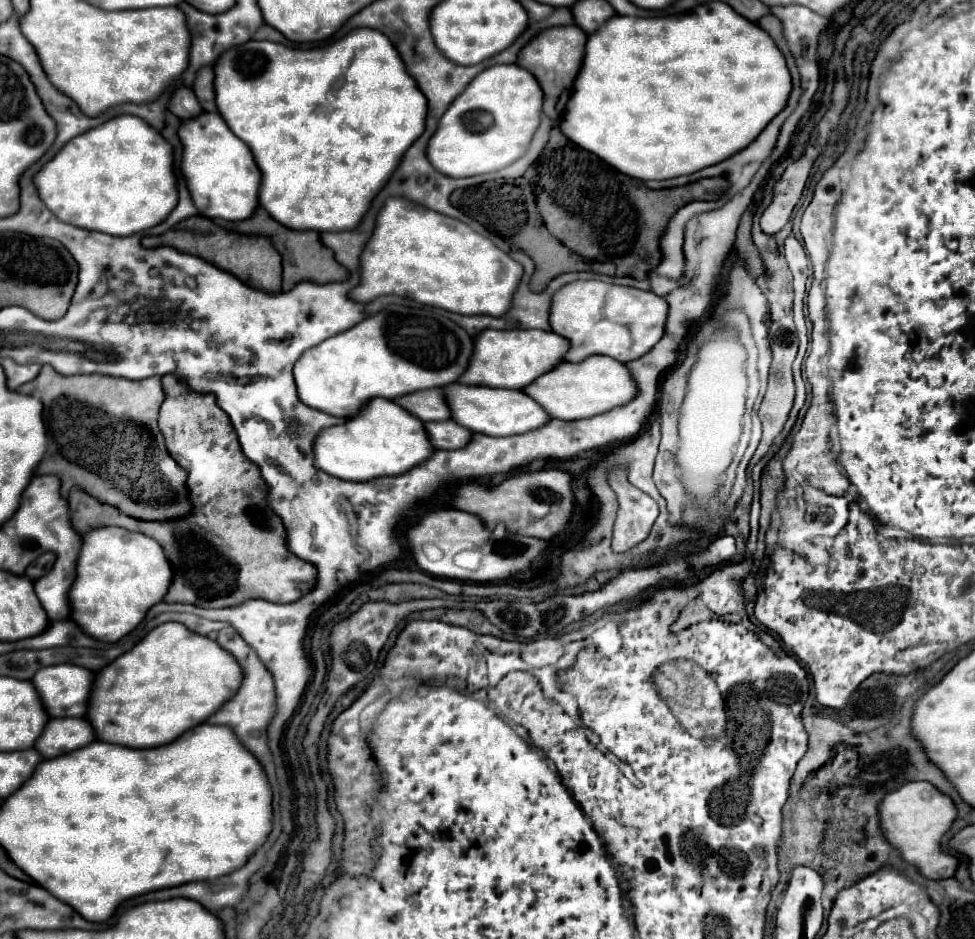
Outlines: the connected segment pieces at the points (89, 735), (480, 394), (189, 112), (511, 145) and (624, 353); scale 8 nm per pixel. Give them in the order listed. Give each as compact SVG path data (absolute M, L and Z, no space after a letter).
M51 718L47 722L47 728L43 730L43 736L39 736L39 740L35 742L35 750L43 754L43 758L57 758L95 740L95 730L85 718Z
M459 382L449 384L445 388L447 402L451 408L451 416L461 426L471 432L487 434L487 436L515 436L525 434L535 428L541 428L551 420L551 416L525 392L503 390L503 388L487 388L487 386L463 386Z
M177 88L175 90L175 94L169 100L169 110L181 120L189 120L191 116L203 114L201 104L197 102L193 90L189 90L189 88Z
M495 64L477 74L443 114L427 148L429 162L451 178L503 170L527 152L527 144L541 124L541 110L543 90L535 76L517 64Z
M601 280L571 282L553 296L551 304L553 332L571 342L565 356L567 362L581 362L593 354L603 354L627 364L647 354L663 338L665 324L665 298L639 288L607 284Z

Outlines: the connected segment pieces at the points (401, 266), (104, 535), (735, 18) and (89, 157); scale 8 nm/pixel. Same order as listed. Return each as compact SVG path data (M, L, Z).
M389 198L377 216L375 230L361 258L361 284L349 294L355 302L371 302L385 294L397 294L421 304L437 306L449 312L477 316L505 316L511 310L511 296L523 278L523 266L499 250L491 240L479 236L467 224L423 208L405 198Z
M99 528L83 536L83 546L77 562L77 580L71 588L73 620L93 638L103 642L117 642L135 630L145 618L147 610L157 602L163 602L171 586L171 564L159 544L143 534L127 532L123 528Z
M705 2L697 6L691 14L679 14L679 16L661 16L661 18L627 18L627 16L615 16L611 22L607 22L599 32L591 34L587 40L587 54L583 60L583 68L575 80L573 94L569 98L569 104L565 108L565 116L561 122L561 130L565 136L571 136L575 144L581 148L597 154L601 160L607 164L615 166L619 172L639 178L639 180L667 180L667 178L677 178L677 176L687 176L695 174L703 168L709 168L713 164L719 164L727 158L731 158L735 152L741 152L763 132L763 128L787 106L789 94L793 90L793 80L791 72L787 68L783 52L775 48L771 36L763 32L757 24L743 20L729 4L721 2Z
M117 116L93 128L91 132L75 136L35 174L35 186L45 206L59 220L111 236L131 236L145 232L165 222L179 202L177 178L173 172L173 148L153 126L149 126L139 116Z

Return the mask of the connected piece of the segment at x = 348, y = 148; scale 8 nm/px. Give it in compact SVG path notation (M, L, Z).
M357 28L349 32L347 36L339 38L333 44L311 48L311 50L299 50L299 48L287 48L277 42L269 40L249 40L245 44L239 44L241 50L227 50L221 54L221 58L215 64L215 94L217 94L217 108L223 120L229 124L229 128L251 148L255 162L259 170L263 170L263 186L259 190L259 204L283 226L291 230L315 230L315 232L343 232L359 226L359 220L367 214L367 208L371 208L371 200L381 192L383 184L391 180L395 168L401 164L403 152L421 136L423 132L423 120L427 118L427 100L423 100L423 92L419 92L419 86L411 76L407 76L407 68L403 68L403 60L399 60L399 52L395 52L395 46L383 36L379 30L371 28Z

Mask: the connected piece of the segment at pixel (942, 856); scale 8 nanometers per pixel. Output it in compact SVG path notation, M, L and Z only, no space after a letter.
M927 782L903 784L903 788L883 798L879 814L881 814L881 828L887 840L895 844L901 850L901 856L907 862L915 864L923 876L939 880L939 878L951 878L955 874L959 860L941 850L941 838L957 818L957 808L947 794L939 792L933 784Z

